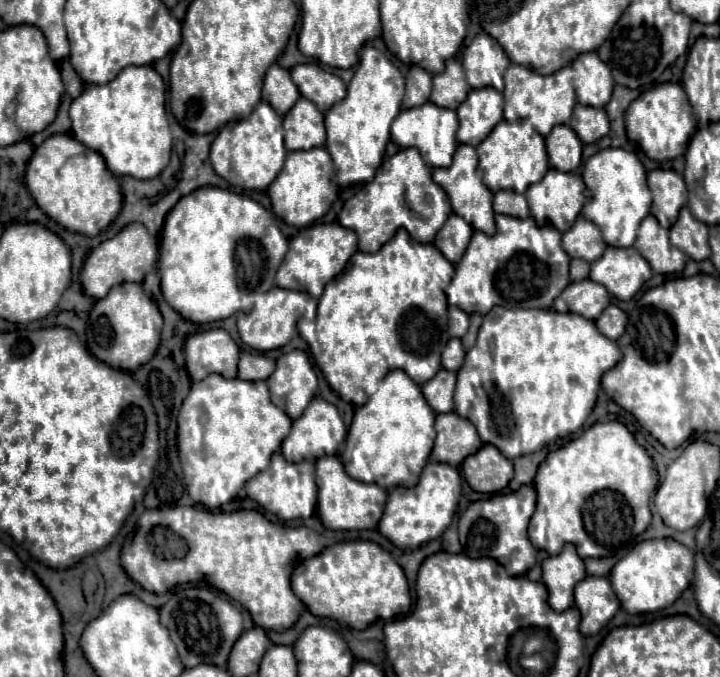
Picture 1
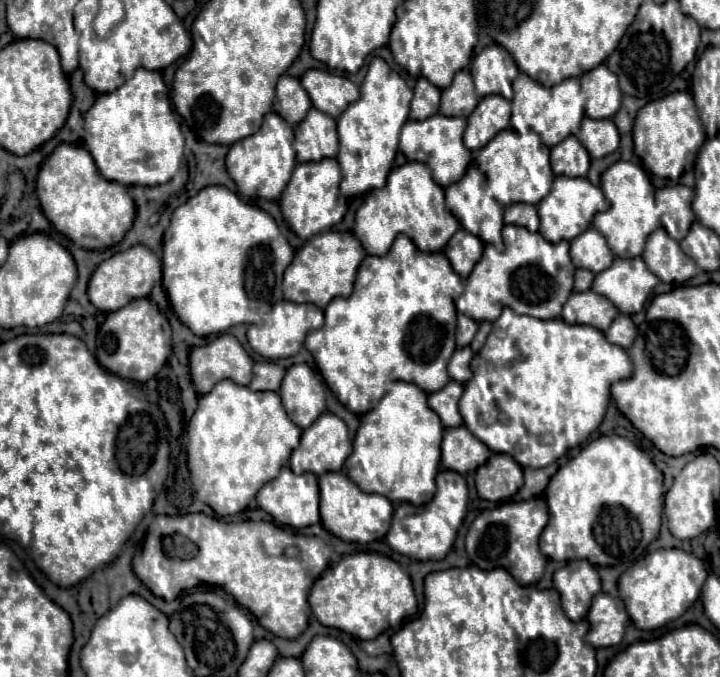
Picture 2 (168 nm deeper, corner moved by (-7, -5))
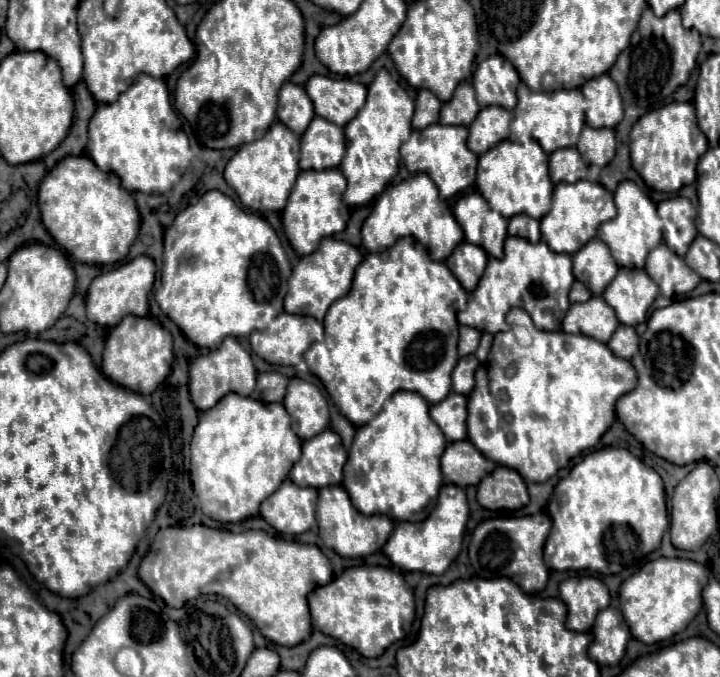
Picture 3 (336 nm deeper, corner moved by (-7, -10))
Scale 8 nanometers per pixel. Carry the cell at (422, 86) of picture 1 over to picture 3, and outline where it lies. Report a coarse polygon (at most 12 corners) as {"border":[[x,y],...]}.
{"border":[[421,90],[415,102],[413,128],[439,122],[441,102]]}

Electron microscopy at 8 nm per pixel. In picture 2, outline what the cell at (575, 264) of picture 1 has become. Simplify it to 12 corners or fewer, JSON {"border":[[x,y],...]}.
{"border":[[587,269],[575,271],[575,291],[587,291],[593,273]]}

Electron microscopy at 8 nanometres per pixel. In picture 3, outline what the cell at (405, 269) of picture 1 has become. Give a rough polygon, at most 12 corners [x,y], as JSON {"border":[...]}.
{"border":[[421,242],[367,254],[309,370],[355,426],[437,404],[469,294]]}

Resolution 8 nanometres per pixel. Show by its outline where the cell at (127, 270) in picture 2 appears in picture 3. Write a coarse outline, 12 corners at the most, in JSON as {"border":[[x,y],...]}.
{"border":[[147,256],[103,272],[87,318],[113,328],[147,316],[155,264]]}

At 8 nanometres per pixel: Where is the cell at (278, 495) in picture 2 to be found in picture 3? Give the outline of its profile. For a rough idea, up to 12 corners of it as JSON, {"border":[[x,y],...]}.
{"border":[[285,480],[261,504],[281,534],[315,526],[317,490]]}

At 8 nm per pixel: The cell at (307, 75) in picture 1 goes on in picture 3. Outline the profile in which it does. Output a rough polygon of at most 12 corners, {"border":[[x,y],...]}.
{"border":[[319,74],[305,90],[315,112],[337,126],[367,96],[359,82]]}

